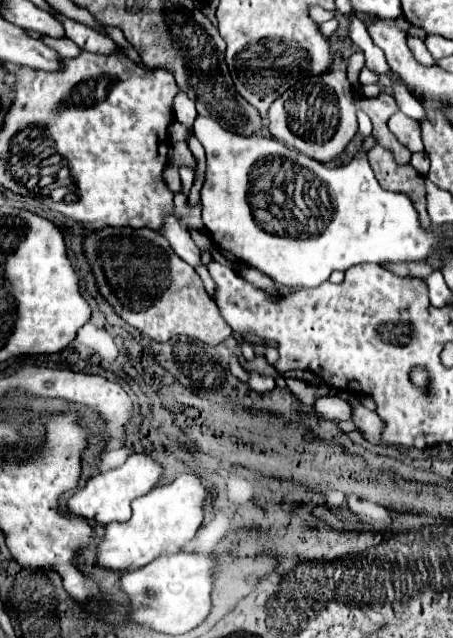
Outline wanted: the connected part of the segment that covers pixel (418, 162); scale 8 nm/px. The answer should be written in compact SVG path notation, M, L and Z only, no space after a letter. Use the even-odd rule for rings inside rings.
M425 152L412 153L410 163L422 175L427 175L430 168L430 160Z

